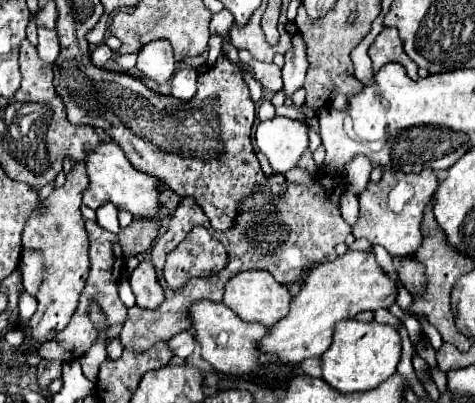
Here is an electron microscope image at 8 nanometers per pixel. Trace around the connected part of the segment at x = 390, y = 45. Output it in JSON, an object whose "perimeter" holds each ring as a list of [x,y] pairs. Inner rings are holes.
{"perimeter":[[[384,27],[380,31],[380,35],[374,39],[374,43],[368,49],[368,55],[372,59],[372,67],[374,71],[378,71],[382,65],[390,63],[390,61],[398,61],[406,67],[410,79],[418,79],[418,65],[404,53],[402,41],[398,37],[398,29],[392,27]]]}

